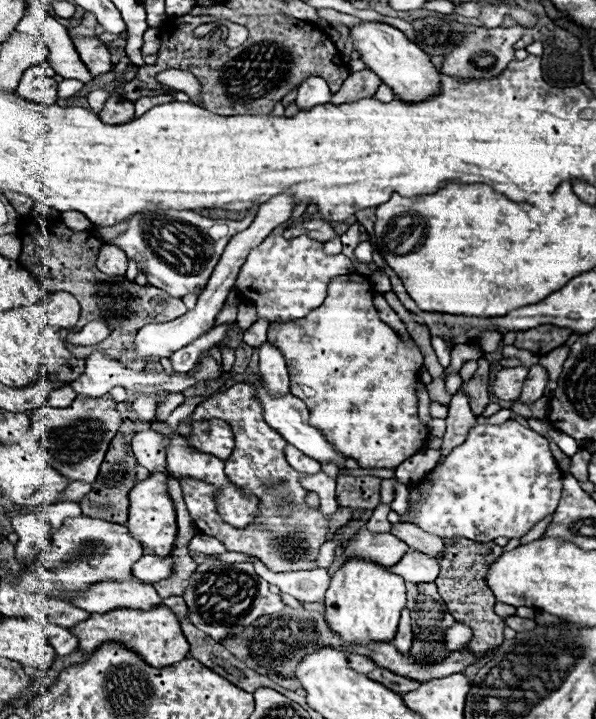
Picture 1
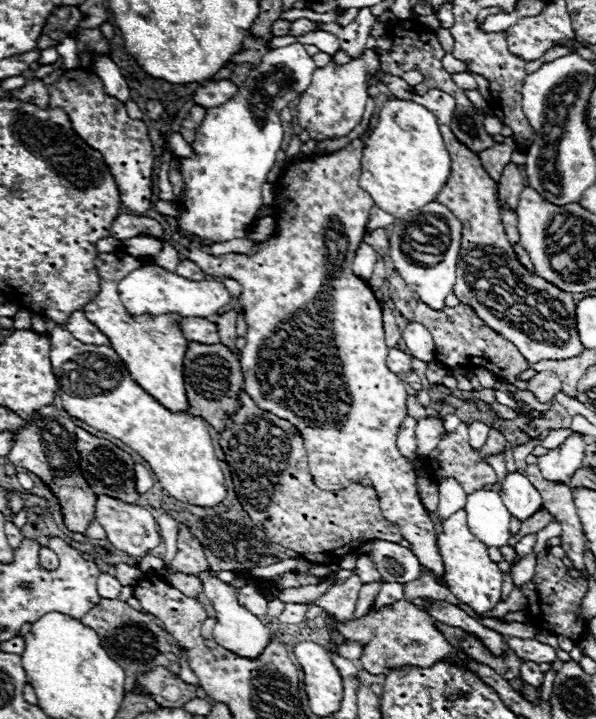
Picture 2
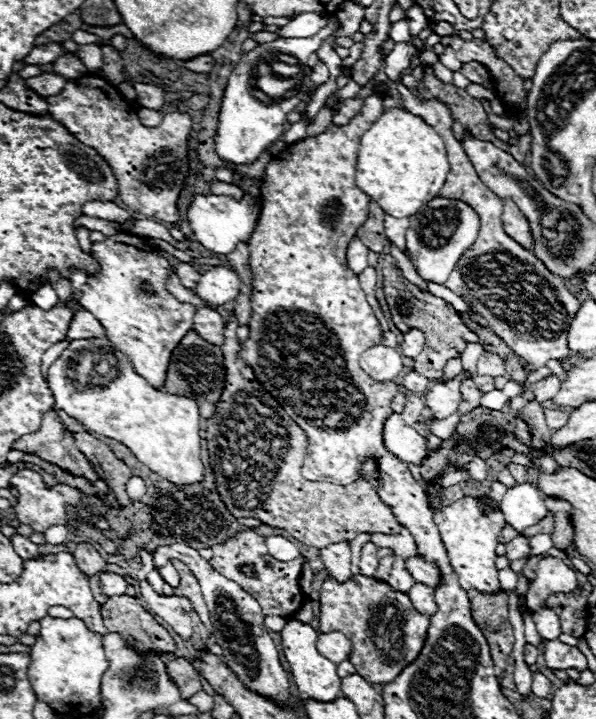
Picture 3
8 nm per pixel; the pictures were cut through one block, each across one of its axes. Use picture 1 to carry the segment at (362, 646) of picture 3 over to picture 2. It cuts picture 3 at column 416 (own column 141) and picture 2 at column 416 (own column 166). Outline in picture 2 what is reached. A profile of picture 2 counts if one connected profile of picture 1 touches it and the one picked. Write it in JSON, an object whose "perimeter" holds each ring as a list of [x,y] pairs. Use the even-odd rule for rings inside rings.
{"perimeter":[[[398,600],[382,610],[368,612],[362,618],[354,618],[348,624],[338,628],[342,636],[348,640],[358,640],[364,644],[364,656],[360,658],[362,668],[370,674],[382,674],[386,668],[400,668],[400,666],[432,666],[440,660],[458,662],[456,650],[446,642],[446,638],[436,630],[430,622],[430,616],[424,610],[418,610],[408,600]]]}

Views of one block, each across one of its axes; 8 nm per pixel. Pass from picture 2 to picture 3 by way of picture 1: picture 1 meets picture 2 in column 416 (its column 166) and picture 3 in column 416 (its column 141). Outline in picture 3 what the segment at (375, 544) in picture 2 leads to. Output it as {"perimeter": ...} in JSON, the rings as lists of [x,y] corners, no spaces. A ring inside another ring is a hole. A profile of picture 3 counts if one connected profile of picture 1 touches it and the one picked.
{"perimeter":[[[410,558],[410,560],[406,560],[406,568],[410,570],[410,574],[414,576],[416,582],[428,584],[432,588],[436,588],[440,584],[442,574],[440,574],[438,566],[432,562],[426,562],[422,558]]]}

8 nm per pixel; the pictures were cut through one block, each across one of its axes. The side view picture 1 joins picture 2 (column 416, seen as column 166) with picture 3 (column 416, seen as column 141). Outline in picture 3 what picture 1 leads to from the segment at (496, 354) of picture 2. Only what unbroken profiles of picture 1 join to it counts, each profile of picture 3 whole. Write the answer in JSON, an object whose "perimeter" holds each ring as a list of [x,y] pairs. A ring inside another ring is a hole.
{"perimeter":[[[390,254],[384,256],[382,272],[384,272],[384,288],[382,290],[386,296],[386,304],[390,308],[394,326],[402,334],[408,332],[408,328],[420,328],[424,332],[424,348],[414,358],[414,370],[428,376],[430,380],[434,380],[434,378],[440,380],[444,374],[446,360],[460,356],[464,352],[464,348],[468,346],[468,342],[478,342],[478,336],[466,328],[466,324],[460,320],[460,316],[452,308],[452,304],[448,304],[446,300],[436,298],[430,292],[424,292],[416,284],[408,282],[404,278],[402,270],[396,266],[396,260]]]}

